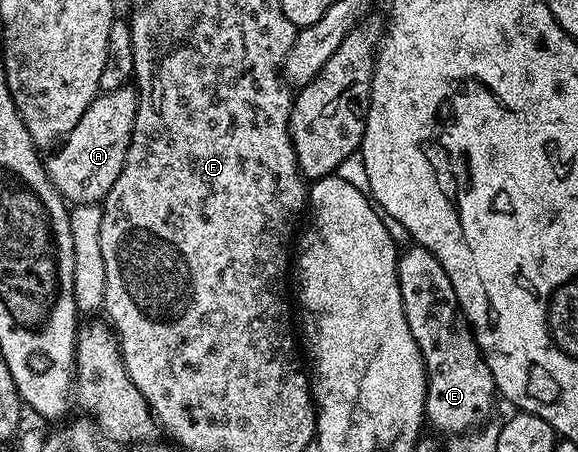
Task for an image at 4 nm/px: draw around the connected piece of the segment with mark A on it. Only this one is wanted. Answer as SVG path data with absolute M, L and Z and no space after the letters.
M132 85L101 91L86 113L82 113L82 121L78 121L68 138L63 140L59 148L60 156L48 167L48 176L69 204L99 204L108 196L114 181L118 181L118 173L122 173L122 165L130 149L135 116L136 88Z

